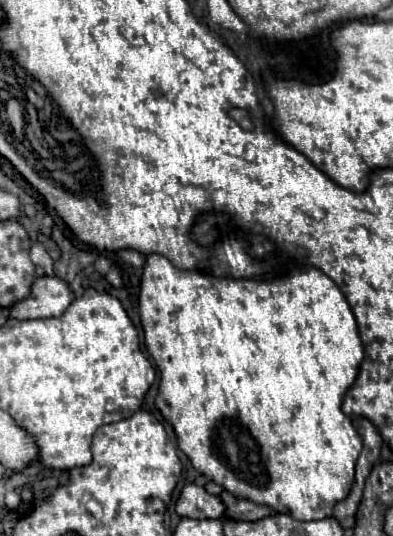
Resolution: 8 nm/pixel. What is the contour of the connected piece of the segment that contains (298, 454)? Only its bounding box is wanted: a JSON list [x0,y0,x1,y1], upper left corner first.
[139,254,363,520]

